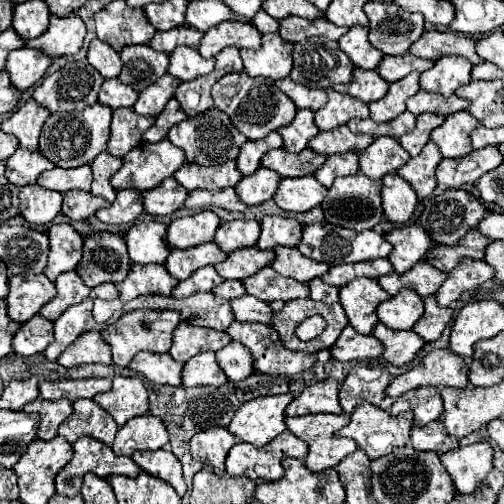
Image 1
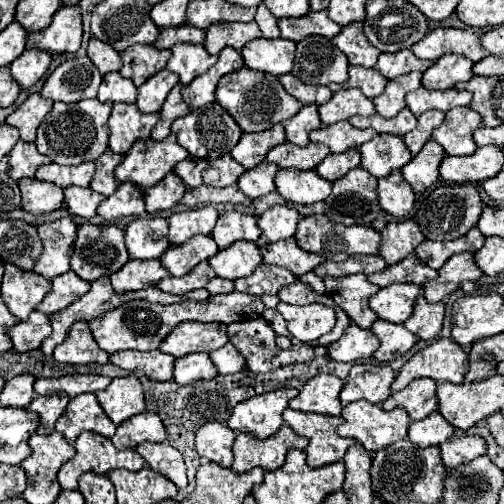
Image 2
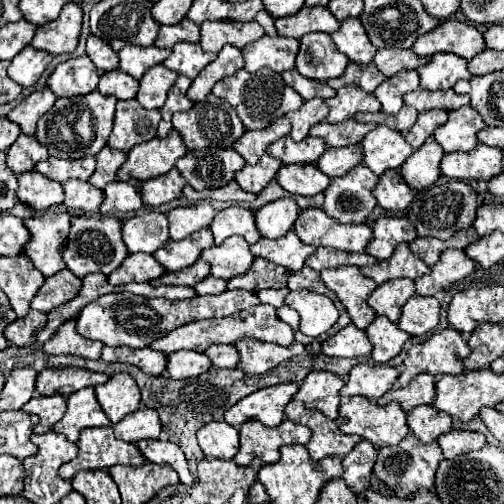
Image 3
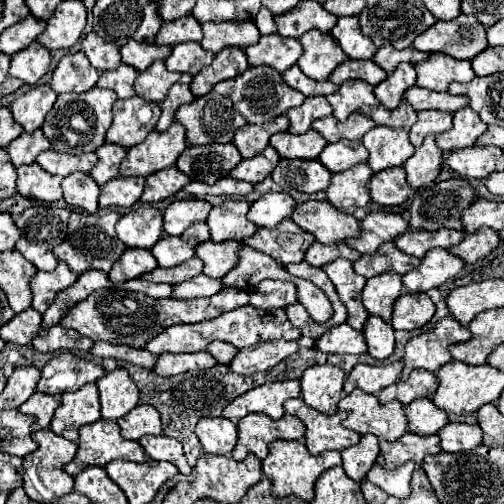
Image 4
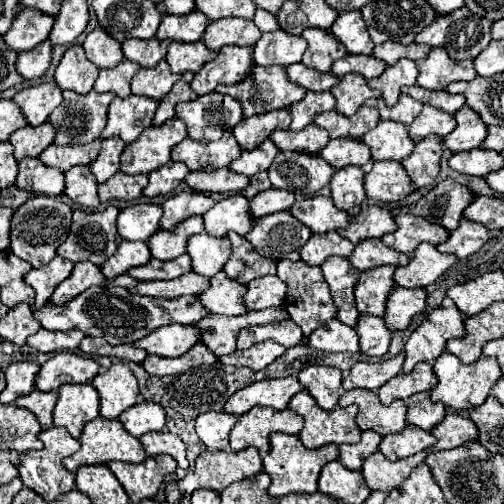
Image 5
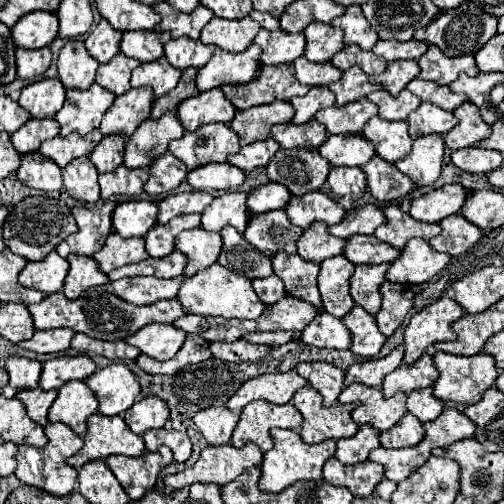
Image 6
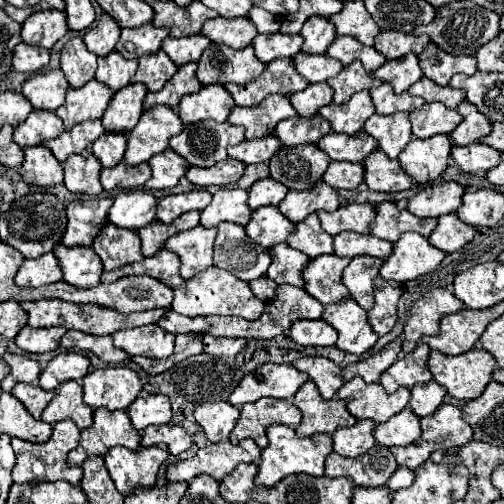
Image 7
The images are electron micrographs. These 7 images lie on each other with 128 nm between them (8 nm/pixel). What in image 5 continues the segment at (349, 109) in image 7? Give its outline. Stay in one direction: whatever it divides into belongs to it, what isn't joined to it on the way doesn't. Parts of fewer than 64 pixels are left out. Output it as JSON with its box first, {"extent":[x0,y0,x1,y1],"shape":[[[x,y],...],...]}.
{"extent":[314,106,380,138],"shape":[[[360,106],[352,116],[344,116],[336,110],[322,112],[314,118],[314,124],[328,130],[330,138],[362,138],[368,130],[372,130],[378,124],[378,120],[380,116],[376,108]]]}

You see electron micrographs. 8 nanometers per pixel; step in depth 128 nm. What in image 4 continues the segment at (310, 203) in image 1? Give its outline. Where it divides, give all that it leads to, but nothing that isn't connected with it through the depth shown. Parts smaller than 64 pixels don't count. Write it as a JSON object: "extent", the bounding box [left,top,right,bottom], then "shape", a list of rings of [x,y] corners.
{"extent":[272,158,330,192],"shape":[[[282,158],[272,172],[272,180],[286,192],[320,192],[330,186],[330,172],[318,160]]]}

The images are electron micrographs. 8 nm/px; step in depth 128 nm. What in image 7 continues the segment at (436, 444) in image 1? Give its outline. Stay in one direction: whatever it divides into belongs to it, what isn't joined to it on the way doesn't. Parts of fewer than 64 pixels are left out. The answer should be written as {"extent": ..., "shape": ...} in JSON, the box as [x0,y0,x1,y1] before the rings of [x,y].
{"extent":[410,380,446,416],"shape":[[[430,380],[428,384],[416,384],[412,386],[412,398],[410,398],[410,408],[418,414],[418,416],[428,416],[432,412],[438,410],[438,406],[442,404],[442,398],[446,396],[446,390],[436,384],[434,380]]]}

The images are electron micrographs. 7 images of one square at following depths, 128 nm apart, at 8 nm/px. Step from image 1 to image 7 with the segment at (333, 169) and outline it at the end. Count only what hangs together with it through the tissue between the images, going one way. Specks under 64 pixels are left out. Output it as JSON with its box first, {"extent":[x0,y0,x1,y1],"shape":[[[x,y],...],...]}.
{"extent":[318,132,376,162],"shape":[[[330,132],[318,142],[318,146],[332,160],[348,160],[348,162],[362,162],[370,152],[376,150],[376,142],[366,132],[358,132],[354,136]]]}

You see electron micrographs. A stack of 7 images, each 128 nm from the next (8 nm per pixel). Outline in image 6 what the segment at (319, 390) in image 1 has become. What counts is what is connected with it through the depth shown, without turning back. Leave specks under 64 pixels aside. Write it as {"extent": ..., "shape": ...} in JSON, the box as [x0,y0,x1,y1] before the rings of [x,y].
{"extent":[298,362,344,406],"shape":[[[300,362],[298,374],[304,376],[324,398],[324,406],[332,406],[344,388],[344,372],[328,362]]]}

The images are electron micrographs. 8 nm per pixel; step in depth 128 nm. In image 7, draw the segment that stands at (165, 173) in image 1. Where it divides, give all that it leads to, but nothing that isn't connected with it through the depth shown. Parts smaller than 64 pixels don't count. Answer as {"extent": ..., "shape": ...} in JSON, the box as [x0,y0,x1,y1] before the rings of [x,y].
{"extent":[126,106,184,166],"shape":[[[152,106],[144,110],[138,124],[130,132],[128,148],[126,148],[126,162],[136,166],[140,162],[148,162],[154,154],[160,154],[168,148],[168,140],[180,134],[184,128],[180,116],[174,108]]]}

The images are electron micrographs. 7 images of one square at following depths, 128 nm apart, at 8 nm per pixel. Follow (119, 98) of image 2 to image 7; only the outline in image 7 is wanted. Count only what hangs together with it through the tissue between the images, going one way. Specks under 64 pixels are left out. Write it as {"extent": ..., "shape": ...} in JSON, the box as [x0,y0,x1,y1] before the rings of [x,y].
{"extent":[96,50,138,92],"shape":[[[114,50],[108,56],[98,58],[96,80],[100,80],[102,84],[106,84],[110,90],[116,92],[130,84],[130,78],[136,72],[136,68],[138,68],[136,60],[126,60]]]}

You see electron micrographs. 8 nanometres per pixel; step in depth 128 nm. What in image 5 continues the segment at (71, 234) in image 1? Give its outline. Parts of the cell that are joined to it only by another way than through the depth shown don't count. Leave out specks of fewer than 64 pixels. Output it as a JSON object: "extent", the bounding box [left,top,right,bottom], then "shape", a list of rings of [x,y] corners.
{"extent":[10,196,72,268],"shape":[[[32,196],[12,216],[10,250],[18,258],[30,262],[36,268],[48,264],[56,256],[56,248],[66,240],[70,232],[70,222],[72,222],[72,210],[68,204],[50,196]]]}

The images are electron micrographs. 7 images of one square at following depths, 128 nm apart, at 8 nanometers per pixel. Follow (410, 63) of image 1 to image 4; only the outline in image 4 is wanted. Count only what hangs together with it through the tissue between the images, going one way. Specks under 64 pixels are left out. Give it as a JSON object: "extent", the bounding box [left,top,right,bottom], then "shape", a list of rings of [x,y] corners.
{"extent":[372,46,412,74],"shape":[[[384,46],[384,48],[378,48],[378,52],[374,54],[372,58],[380,68],[384,68],[388,74],[394,72],[394,68],[400,64],[400,62],[412,62],[412,48],[406,48],[406,50],[396,50],[392,46]]]}

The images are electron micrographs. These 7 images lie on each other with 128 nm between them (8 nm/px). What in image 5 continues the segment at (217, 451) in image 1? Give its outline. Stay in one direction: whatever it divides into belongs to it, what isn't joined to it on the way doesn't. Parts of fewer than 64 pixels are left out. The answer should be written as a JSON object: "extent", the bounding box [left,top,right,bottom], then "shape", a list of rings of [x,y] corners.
{"extent":[196,412,236,450],"shape":[[[204,412],[196,418],[196,432],[210,450],[228,450],[228,434],[236,416],[228,412]]]}

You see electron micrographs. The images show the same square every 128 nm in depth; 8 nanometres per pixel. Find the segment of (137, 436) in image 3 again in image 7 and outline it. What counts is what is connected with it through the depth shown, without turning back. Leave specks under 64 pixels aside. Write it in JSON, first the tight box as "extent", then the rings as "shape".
{"extent":[126,394,172,430],"shape":[[[150,394],[146,398],[138,396],[126,412],[136,430],[144,430],[150,424],[168,424],[172,418],[170,400],[164,394]]]}

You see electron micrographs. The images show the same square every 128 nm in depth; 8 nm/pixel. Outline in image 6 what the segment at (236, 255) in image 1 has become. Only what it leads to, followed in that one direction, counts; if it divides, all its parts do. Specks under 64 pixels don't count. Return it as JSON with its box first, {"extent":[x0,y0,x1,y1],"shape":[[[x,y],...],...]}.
{"extent":[174,228,222,276],"shape":[[[204,228],[180,232],[174,240],[174,246],[188,258],[184,276],[194,276],[196,272],[216,262],[216,256],[220,254],[220,244],[222,244],[220,232],[208,232]]]}

